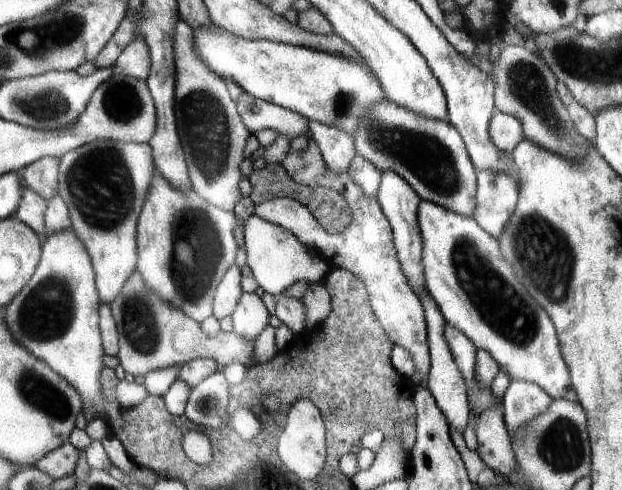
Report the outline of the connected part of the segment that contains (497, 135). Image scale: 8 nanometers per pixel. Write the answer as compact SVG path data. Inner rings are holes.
M495 110L492 114L490 135L494 145L506 154L512 154L516 145L525 137L522 122L500 110Z

